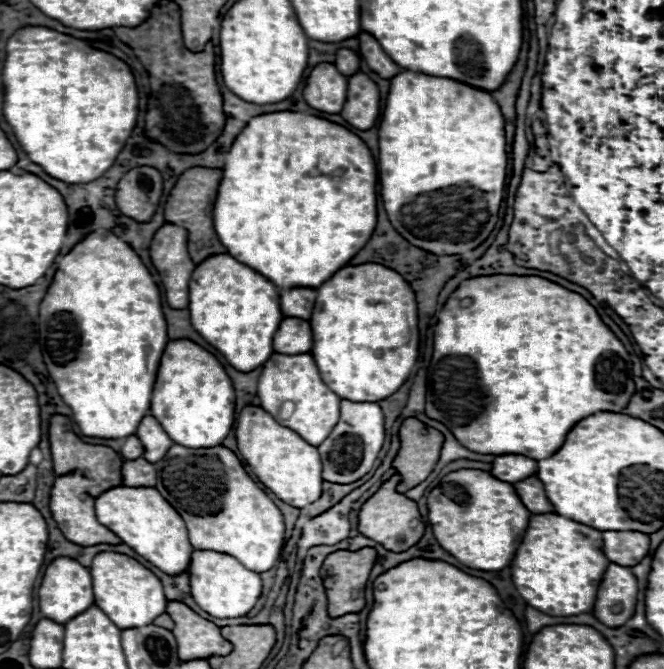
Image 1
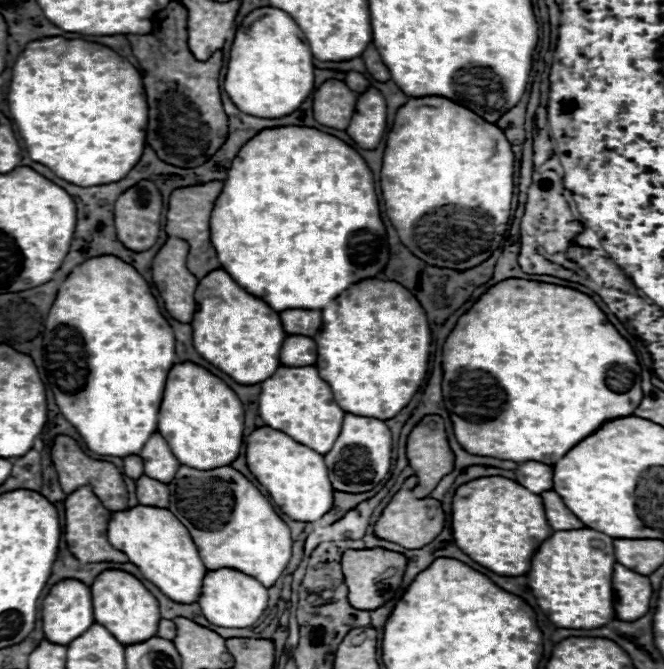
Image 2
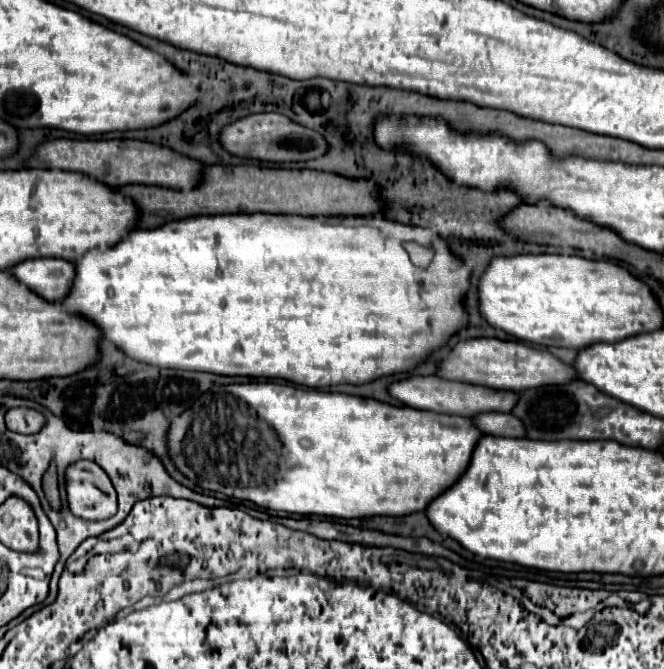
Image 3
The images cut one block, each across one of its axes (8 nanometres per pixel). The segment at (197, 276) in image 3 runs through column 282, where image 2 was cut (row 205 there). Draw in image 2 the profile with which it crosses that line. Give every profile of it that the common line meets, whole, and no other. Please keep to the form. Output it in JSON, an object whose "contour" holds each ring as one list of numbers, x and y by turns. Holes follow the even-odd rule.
{"contour":[[284,126,284,128,270,128,258,132,254,138,250,138,236,158,232,160,232,168,228,170,228,178,224,180,222,194,218,196,214,208,212,208,212,218,210,218,210,240,212,246,216,248,218,260,222,268,252,296,264,300,272,310,282,312,288,308,310,308,310,310,322,310,326,304,330,304,338,294,342,294,346,288,352,284,364,280,366,276,378,276,384,266,388,264,388,244,384,244,384,232,386,226,380,216,380,204,376,190,374,190,374,178,370,168,366,166,364,158,344,144,340,138,324,134,316,128,304,128,304,126]]}

